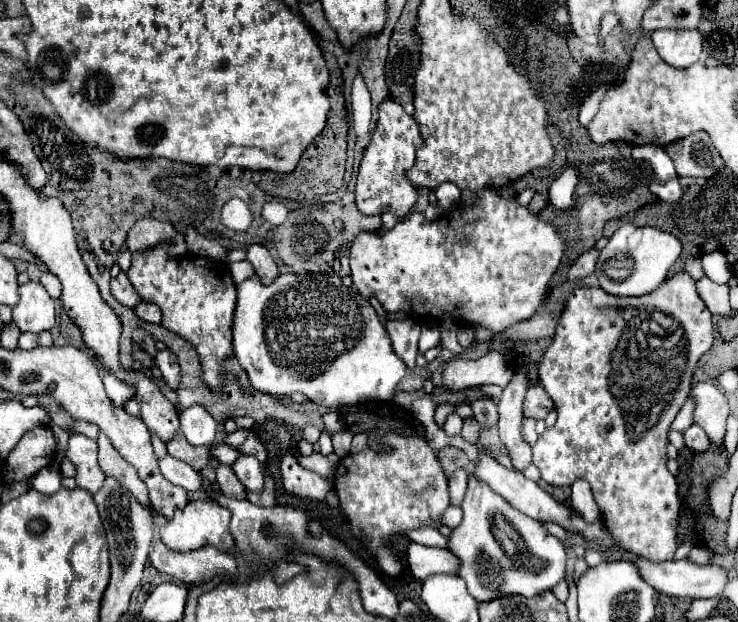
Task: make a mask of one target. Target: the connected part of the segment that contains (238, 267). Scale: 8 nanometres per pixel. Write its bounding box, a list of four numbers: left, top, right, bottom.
[230,261,254,283]

